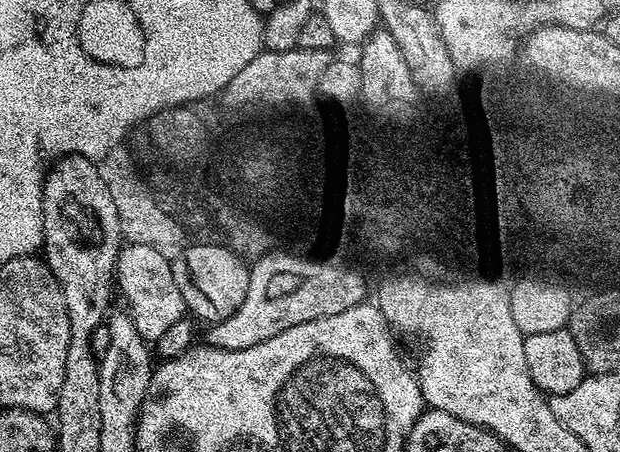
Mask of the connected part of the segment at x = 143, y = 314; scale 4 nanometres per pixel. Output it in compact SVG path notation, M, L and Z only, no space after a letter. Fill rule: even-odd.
M125 244L118 258L118 289L124 292L124 301L128 313L138 331L149 343L155 341L170 327L185 320L186 306L180 290L177 270L173 262L163 258L153 246Z

